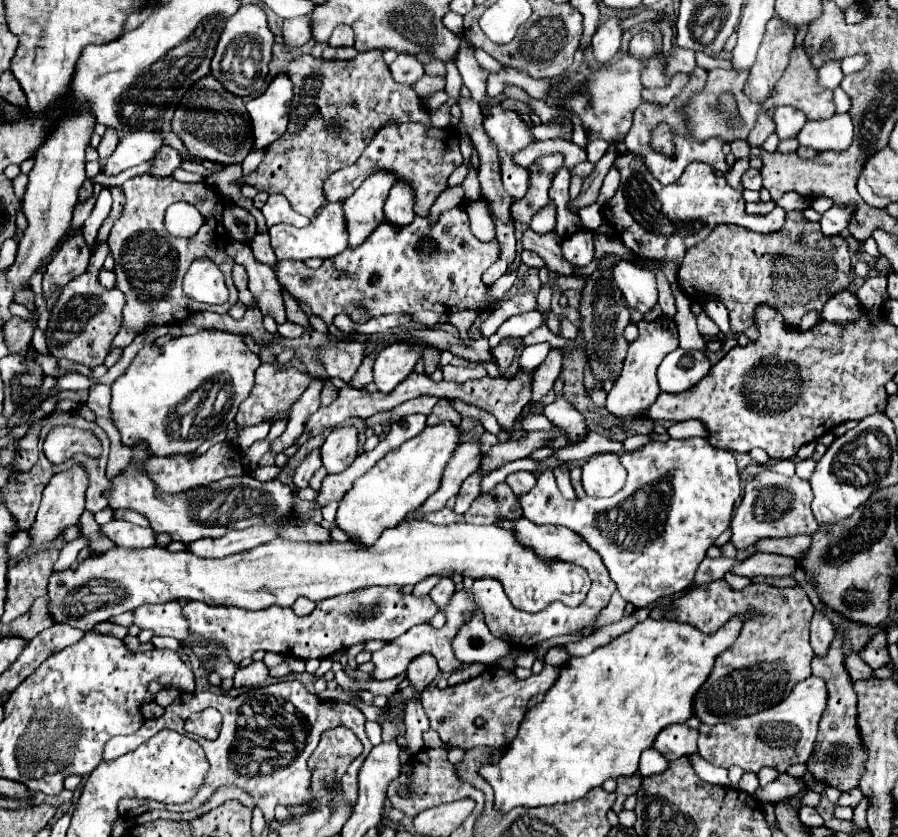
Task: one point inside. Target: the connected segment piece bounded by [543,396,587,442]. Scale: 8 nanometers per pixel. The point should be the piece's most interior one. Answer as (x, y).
(561, 413)

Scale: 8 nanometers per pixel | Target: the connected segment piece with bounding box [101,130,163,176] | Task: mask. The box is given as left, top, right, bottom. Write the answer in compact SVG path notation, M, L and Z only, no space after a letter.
M127 132L121 136L115 152L103 162L101 172L115 176L139 162L149 162L155 156L155 150L163 146L161 134L155 132Z

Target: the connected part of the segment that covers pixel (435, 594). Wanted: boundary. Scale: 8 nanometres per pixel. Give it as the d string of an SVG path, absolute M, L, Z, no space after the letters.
M441 578L441 582L431 590L431 600L437 604L437 606L445 606L449 604L449 598L455 590L455 584L451 578Z

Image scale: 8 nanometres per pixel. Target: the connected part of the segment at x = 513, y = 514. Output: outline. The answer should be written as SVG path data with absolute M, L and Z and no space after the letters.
M501 482L491 492L475 498L471 508L465 512L465 520L469 524L495 524L501 518L515 520L521 516L523 512L519 508L519 500L515 498L507 482Z

